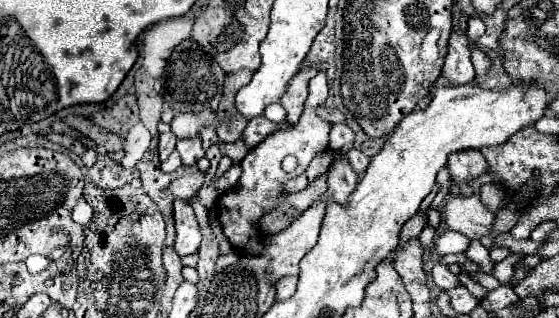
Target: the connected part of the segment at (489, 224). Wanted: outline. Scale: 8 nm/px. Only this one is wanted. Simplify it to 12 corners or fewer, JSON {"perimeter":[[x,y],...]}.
{"perimeter":[[451,195],[443,217],[451,231],[483,239],[495,213],[479,201]]}

